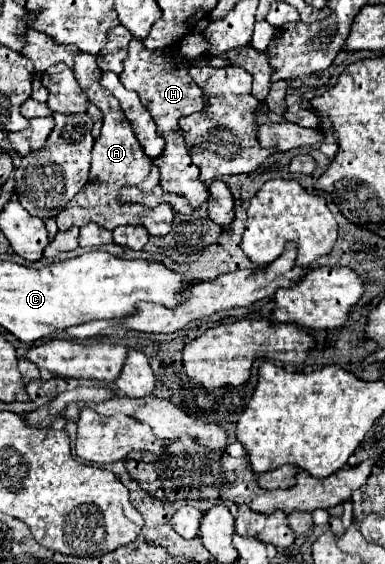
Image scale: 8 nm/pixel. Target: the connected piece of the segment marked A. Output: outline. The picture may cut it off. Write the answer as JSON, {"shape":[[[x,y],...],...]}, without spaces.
{"shape":[[[80,52],[74,58],[74,76],[80,82],[82,90],[88,94],[88,100],[94,102],[102,110],[104,126],[102,126],[102,134],[96,138],[94,148],[92,148],[92,168],[90,168],[88,184],[80,190],[80,194],[74,198],[74,202],[66,208],[64,214],[60,210],[60,214],[56,216],[58,228],[66,230],[70,226],[84,226],[88,222],[96,222],[108,230],[114,230],[116,226],[140,224],[152,236],[168,234],[172,230],[172,218],[174,218],[174,210],[170,204],[158,204],[158,208],[156,206],[148,208],[136,202],[124,204],[120,198],[116,198],[120,188],[124,186],[136,186],[140,190],[154,190],[154,186],[158,184],[158,170],[150,162],[150,158],[144,154],[130,122],[124,118],[120,110],[118,100],[100,86],[100,68],[96,64],[96,58],[92,54]]]}

